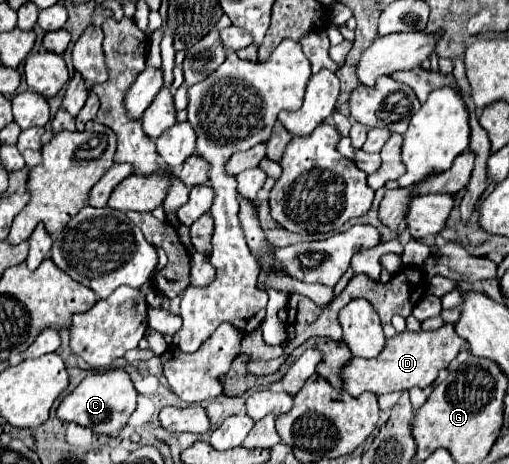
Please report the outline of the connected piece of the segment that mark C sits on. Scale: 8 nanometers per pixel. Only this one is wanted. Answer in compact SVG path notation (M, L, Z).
M110 369L104 373L92 373L86 379L82 379L82 383L68 395L62 399L62 403L58 405L58 417L62 421L74 421L82 427L92 429L94 433L114 433L126 427L130 415L136 411L136 399L138 399L138 391L132 385L130 375L124 369Z

